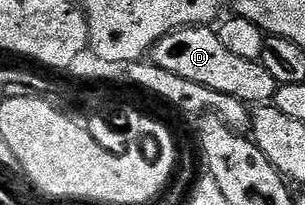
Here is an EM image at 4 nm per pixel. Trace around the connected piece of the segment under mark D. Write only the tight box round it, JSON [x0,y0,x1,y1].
[151,26,279,104]

